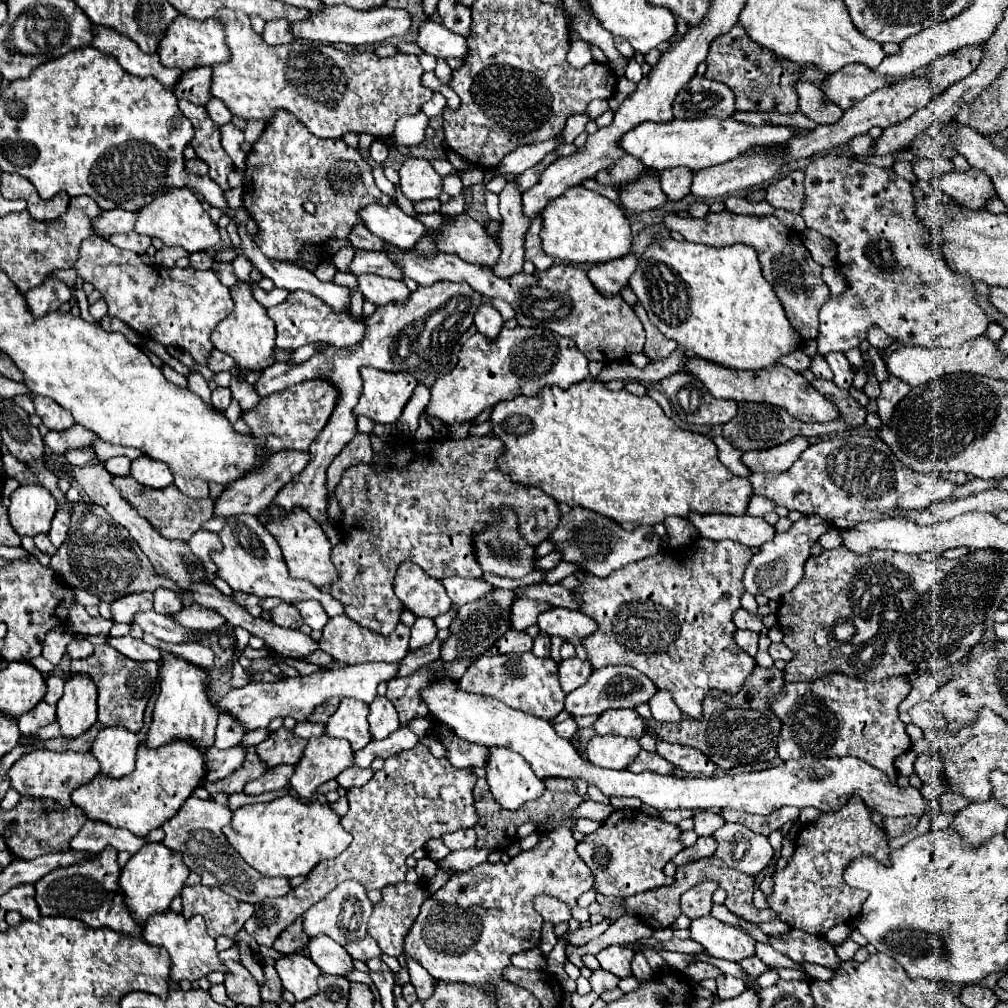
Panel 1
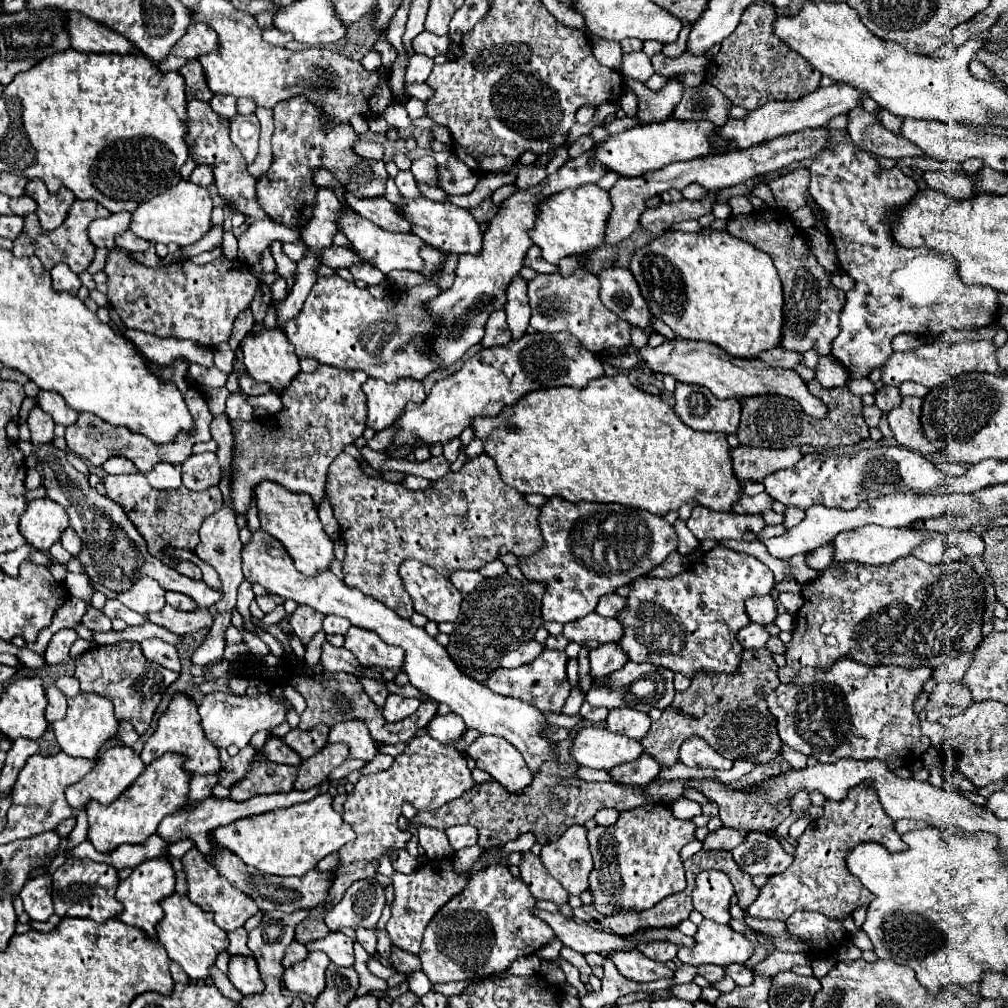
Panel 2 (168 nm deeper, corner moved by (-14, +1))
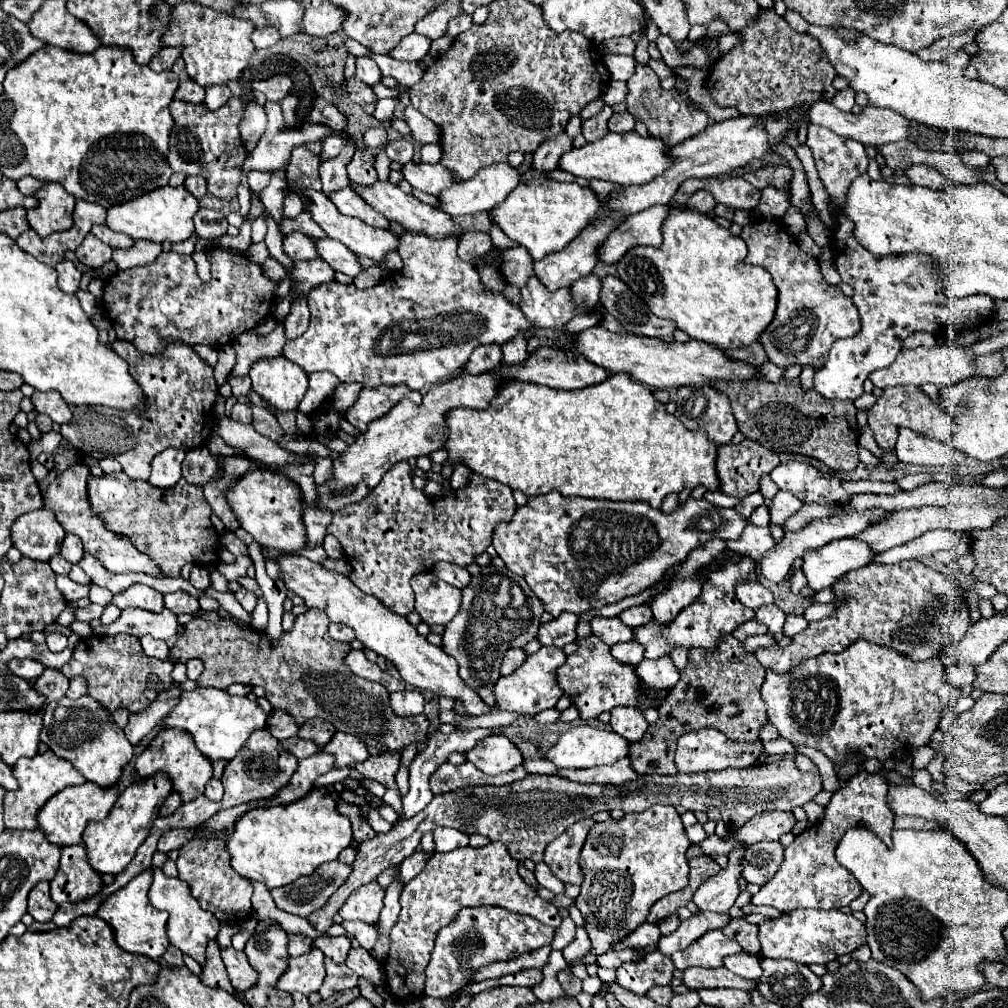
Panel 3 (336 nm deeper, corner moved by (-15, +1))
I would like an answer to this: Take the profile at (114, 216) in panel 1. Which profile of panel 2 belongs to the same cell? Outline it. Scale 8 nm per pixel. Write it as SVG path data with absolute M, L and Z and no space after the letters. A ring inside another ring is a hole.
M116 212L110 218L94 220L88 228L88 236L96 248L112 248L114 238L130 228L130 212Z

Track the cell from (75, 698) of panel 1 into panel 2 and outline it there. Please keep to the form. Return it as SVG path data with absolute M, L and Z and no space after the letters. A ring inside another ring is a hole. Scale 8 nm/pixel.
M80 692L72 700L68 700L66 718L60 722L54 722L52 730L56 734L60 748L66 754L82 756L82 758L96 758L102 744L114 736L114 730L118 730L118 718L114 718L114 708L110 706L110 702L106 702L106 698L98 698L98 694Z

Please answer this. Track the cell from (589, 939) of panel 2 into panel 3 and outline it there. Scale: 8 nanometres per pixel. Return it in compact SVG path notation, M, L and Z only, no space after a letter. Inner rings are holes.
M489 842L483 848L467 846L445 854L435 852L425 870L405 884L401 892L401 914L391 928L391 944L383 968L389 992L399 1002L423 996L425 968L435 946L437 932L467 906L501 906L511 912L533 916L553 928L559 928L561 924L557 908L543 900L535 888L517 874L517 862L511 860L501 842ZM395 976L401 978L401 984L395 984Z

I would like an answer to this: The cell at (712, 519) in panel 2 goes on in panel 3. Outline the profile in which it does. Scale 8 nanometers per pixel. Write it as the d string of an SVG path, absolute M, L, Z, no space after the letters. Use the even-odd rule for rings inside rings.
M549 492L529 498L525 506L517 506L511 522L495 526L493 548L513 574L523 576L551 616L559 616L561 612L573 612L579 616L591 608L601 608L651 588L671 566L685 562L689 552L703 546L707 540L737 540L747 522L749 520L735 514L735 510L713 506L705 498L695 500L689 496L685 504L665 514L659 508L647 506L647 502L565 498L559 492Z

